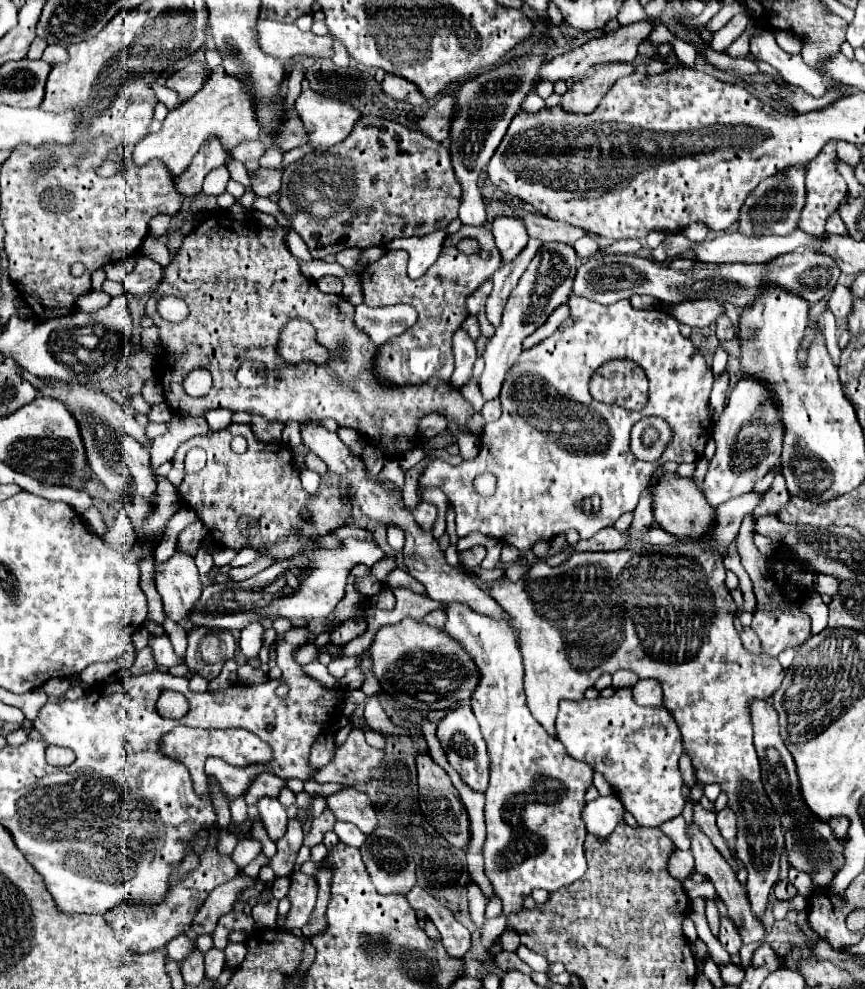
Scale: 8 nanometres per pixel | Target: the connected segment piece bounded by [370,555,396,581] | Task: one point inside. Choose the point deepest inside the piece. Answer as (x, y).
(380, 570)

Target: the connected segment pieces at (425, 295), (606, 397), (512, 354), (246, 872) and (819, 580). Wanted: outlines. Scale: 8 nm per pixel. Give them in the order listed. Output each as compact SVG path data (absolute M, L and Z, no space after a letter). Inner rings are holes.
M462 225L458 233L448 235L444 239L442 251L438 261L420 277L410 279L406 273L408 265L408 253L406 251L386 251L376 263L366 265L360 271L360 283L364 293L364 303L368 307L386 307L386 305L412 305L418 311L418 321L404 331L402 335L392 337L388 343L380 345L376 349L374 369L378 377L386 385L422 385L430 377L450 379L454 371L454 357L452 357L452 333L462 325L462 321L468 317L466 309L466 297L472 295L486 279L492 277L492 273L500 265L500 255L494 245L492 233L480 225ZM466 237L478 237L480 249L488 251L490 257L482 259L478 253L464 255L456 249L460 239Z
M616 359L594 371L590 377L590 393L596 401L642 409L648 399L648 379L636 363Z
M544 243L540 247L536 257L532 259L530 267L522 275L518 287L510 293L510 299L504 307L502 323L496 329L490 343L486 345L486 351L484 351L486 367L478 379L480 393L486 401L496 399L500 395L500 387L502 387L502 381L506 377L506 371L514 365L514 361L522 353L522 339L528 337L530 333L534 333L540 325L544 325L544 321L548 319L548 315L554 309L568 303L570 293L572 293L572 281L576 275L576 267L578 267L578 257L576 257L576 251L572 245L568 245L568 243Z
M260 855L260 857L256 857L250 865L246 865L242 871L240 871L240 875L242 877L250 877L250 879L256 879L258 877L258 871L260 871L260 867L264 865L264 861L268 861L268 857L264 857L264 855Z
M816 575L814 579L814 589L818 593L826 593L826 595L834 595L838 591L838 579L834 577L826 577L826 575Z

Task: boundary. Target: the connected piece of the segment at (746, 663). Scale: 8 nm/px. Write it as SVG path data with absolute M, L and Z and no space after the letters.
M632 545L628 549L620 549L620 551L606 551L606 553L572 553L572 557L556 567L550 567L546 563L536 563L530 567L530 571L518 579L518 581L510 581L506 575L496 579L496 581L482 581L476 573L472 573L474 583L486 591L510 617L516 635L518 635L518 647L524 659L524 687L526 687L526 697L528 697L528 707L530 713L534 715L534 719L538 719L544 729L554 735L554 719L558 713L558 703L560 699L572 699L578 701L584 697L584 691L588 687L594 685L594 679L598 679L604 673L616 673L618 669L628 669L634 671L638 677L646 679L652 677L662 685L664 691L664 705L666 709L674 715L674 721L680 727L682 733L682 741L684 741L684 751L692 757L692 765L698 771L700 781L706 783L718 783L722 793L728 795L728 807L734 811L736 815L736 825L738 825L738 833L736 833L736 847L734 847L734 855L736 859L740 859L748 871L748 897L752 903L752 911L754 917L762 919L764 909L768 907L768 895L772 891L772 887L778 881L778 865L780 865L780 855L784 851L784 833L782 833L782 823L778 819L778 813L774 811L774 805L770 803L764 787L762 787L762 777L760 777L760 761L752 743L752 723L750 723L750 709L748 709L748 701L750 699L770 699L774 695L774 691L782 685L784 679L784 669L778 663L776 657L752 657L744 647L742 641L738 637L738 631L734 629L734 613L736 613L736 603L730 597L730 591L724 583L726 579L726 569L722 565L722 559L718 559L718 553L710 553L706 549L674 549L674 545Z

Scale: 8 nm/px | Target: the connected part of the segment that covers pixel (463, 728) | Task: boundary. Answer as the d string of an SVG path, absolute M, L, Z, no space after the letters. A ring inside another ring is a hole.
M458 703L454 705L442 719L442 723L436 729L436 735L442 743L442 749L448 757L448 763L456 769L460 779L474 791L484 793L488 787L488 775L490 775L490 757L486 749L486 741L482 739L478 721L474 719L474 713L468 703Z

